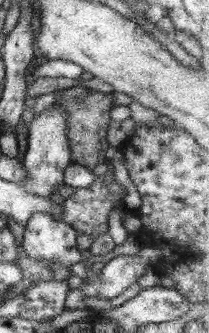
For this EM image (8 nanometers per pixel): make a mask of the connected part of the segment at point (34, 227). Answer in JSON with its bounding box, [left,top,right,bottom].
[22,213,83,267]

